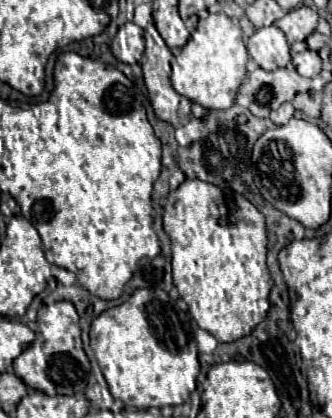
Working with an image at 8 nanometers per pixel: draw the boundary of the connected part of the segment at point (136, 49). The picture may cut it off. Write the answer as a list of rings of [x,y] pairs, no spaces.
[[[125,23],[117,35],[111,41],[111,51],[117,57],[117,61],[133,65],[141,59],[145,49],[145,39],[143,39],[143,29],[137,27],[135,23]]]

